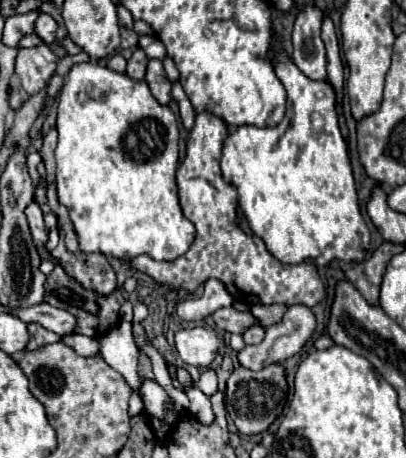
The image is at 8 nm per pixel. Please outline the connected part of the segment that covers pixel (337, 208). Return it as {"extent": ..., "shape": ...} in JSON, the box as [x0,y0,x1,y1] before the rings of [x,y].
{"extent":[222,31,370,265],"shape":[[[272,31],[272,45],[266,59],[272,61],[274,73],[288,93],[286,115],[276,127],[258,129],[254,125],[242,125],[232,131],[222,145],[222,177],[236,187],[238,205],[244,211],[252,233],[266,243],[278,261],[314,261],[314,265],[326,265],[332,259],[362,261],[370,247],[370,231],[360,213],[348,145],[340,133],[334,87],[328,81],[306,77],[282,49],[282,39],[276,31]]]}

